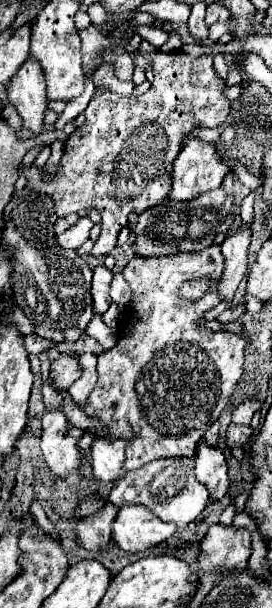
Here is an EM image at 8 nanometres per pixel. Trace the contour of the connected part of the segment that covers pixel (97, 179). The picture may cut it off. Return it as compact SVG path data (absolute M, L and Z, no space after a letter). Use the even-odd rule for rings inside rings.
M142 39L140 53L152 63L154 81L148 93L144 95L116 95L112 91L98 91L94 93L90 105L86 107L84 115L86 121L80 125L66 141L64 141L64 155L58 165L58 171L54 177L44 177L42 171L32 165L26 171L28 187L38 189L42 193L48 193L56 203L56 215L66 217L68 213L78 213L82 209L100 209L102 213L102 231L98 241L94 243L92 255L108 255L116 247L116 239L120 229L126 227L126 215L136 211L142 213L148 207L160 205L166 201L168 193L172 191L172 167L174 159L178 157L182 149L184 137L200 127L218 127L226 121L230 113L230 101L226 97L226 81L220 79L220 75L214 71L212 55L204 55L198 59L192 59L184 51L158 51L152 43Z

